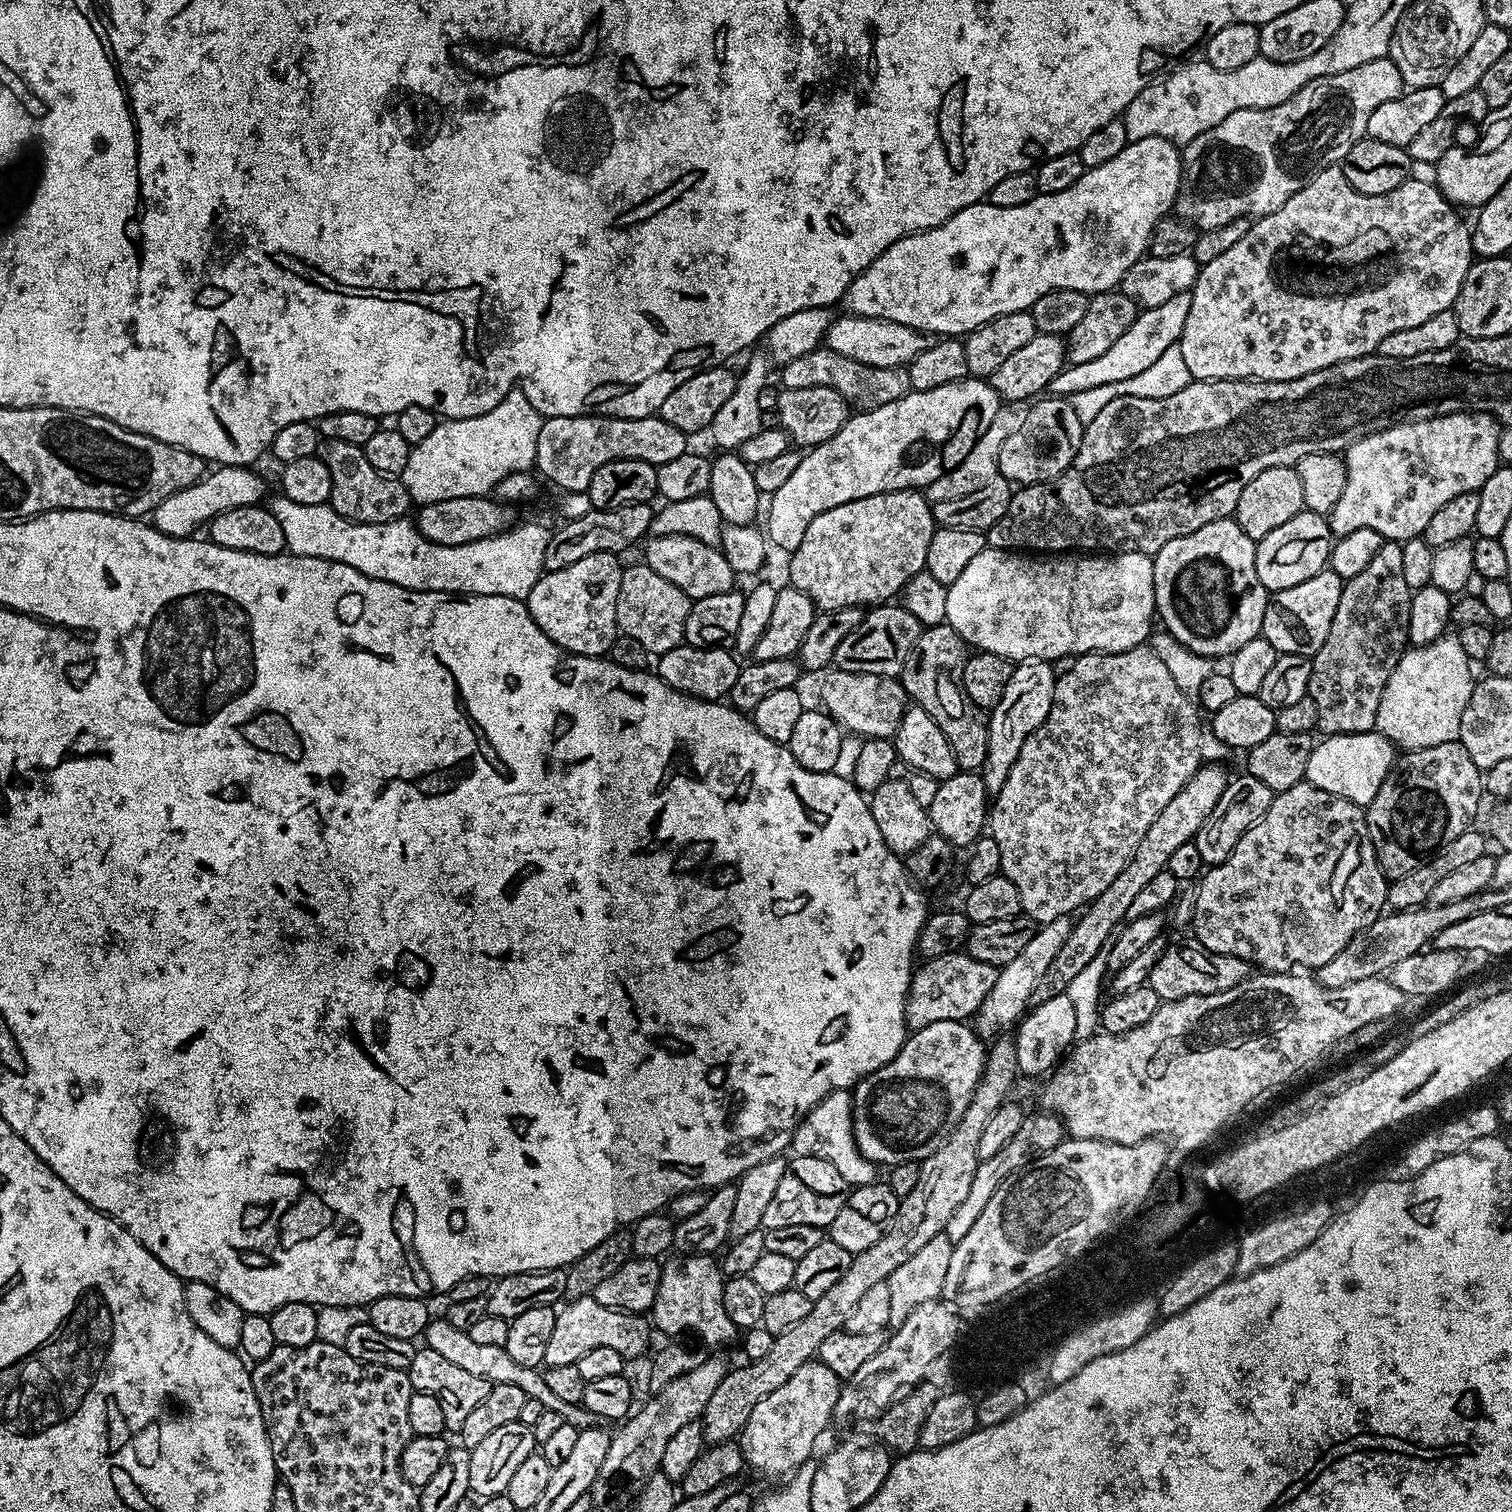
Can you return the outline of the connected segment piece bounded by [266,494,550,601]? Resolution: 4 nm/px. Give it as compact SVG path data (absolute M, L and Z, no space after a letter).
M276 494L276 497L270 500L267 501L266 506L282 525L282 534L286 534L284 546L291 555L342 562L346 566L354 566L354 570L366 574L371 580L394 582L403 588L412 588L415 592L509 596L515 600L527 601L530 590L534 590L534 586L544 572L546 542L550 532L540 524L517 523L505 531L497 532L494 536L487 536L469 544L442 546L427 540L415 523L408 518L391 520L385 524L359 524L342 518L342 514L333 510L331 503L302 506L298 502L290 502L290 498L286 498L283 494Z

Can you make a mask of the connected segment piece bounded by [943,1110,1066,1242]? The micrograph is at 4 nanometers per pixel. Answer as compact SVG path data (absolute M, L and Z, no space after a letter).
M1043 1110L1037 1113L1037 1116L1025 1115L1018 1134L1014 1134L1014 1138L1010 1138L1010 1142L1006 1142L1006 1146L1002 1146L1002 1150L998 1150L994 1158L982 1160L974 1170L974 1179L970 1182L966 1199L958 1205L958 1210L954 1210L950 1222L943 1230L953 1242L966 1238L970 1226L974 1226L974 1222L978 1222L978 1218L982 1215L982 1210L986 1210L986 1202L990 1202L990 1194L998 1190L998 1186L1006 1177L1031 1164L1043 1152L1054 1150L1054 1146L1058 1146L1061 1140L1065 1139L1064 1121L1060 1117L1054 1115L1053 1112Z

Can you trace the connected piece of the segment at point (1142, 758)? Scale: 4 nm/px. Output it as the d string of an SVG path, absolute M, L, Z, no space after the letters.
M1141 646L1125 652L1086 652L1077 656L1075 667L1071 671L1057 675L1054 686L1053 702L1045 721L1022 742L1017 760L1009 770L1004 787L990 804L990 835L998 842L998 851L1002 853L1001 873L1018 886L1018 898L1022 898L1022 912L1037 925L1054 922L1054 918L1071 917L1072 911L1083 909L1122 874L1122 870L1132 860L1138 850L1138 842L1146 838L1146 830L1154 826L1158 814L1166 810L1170 798L1190 782L1196 769L1201 767L1200 760L1200 720L1196 717L1198 708L1185 692L1174 682L1170 670L1154 654L1151 647Z

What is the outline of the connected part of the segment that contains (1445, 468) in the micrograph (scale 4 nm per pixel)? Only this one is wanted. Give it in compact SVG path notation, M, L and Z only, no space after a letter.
M1455 412L1445 416L1435 416L1429 420L1410 420L1402 424L1395 424L1386 430L1355 440L1342 456L1346 466L1346 490L1342 490L1342 498L1338 498L1338 506L1334 506L1334 510L1327 517L1333 537L1339 538L1354 530L1366 530L1367 528L1378 530L1378 534L1383 536L1385 540L1397 542L1423 537L1426 526L1430 523L1430 518L1434 518L1434 514L1438 514L1438 510L1442 510L1442 506L1446 506L1446 502L1450 502L1450 498L1458 498L1458 494L1466 494L1467 492L1479 492L1480 487L1486 482L1486 478L1490 478L1490 474L1494 474L1494 470L1501 467L1498 458L1498 434L1501 427L1500 421L1485 412Z

